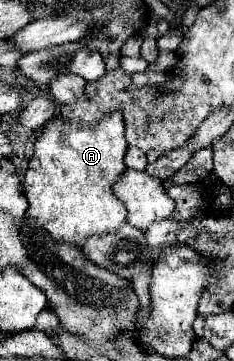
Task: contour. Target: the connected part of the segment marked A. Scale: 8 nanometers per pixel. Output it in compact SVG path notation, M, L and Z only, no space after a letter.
M113 112L111 116L105 116L95 126L81 126L77 122L69 122L63 118L49 120L41 136L35 140L35 154L29 160L29 168L25 172L23 194L29 202L27 216L39 220L45 232L57 242L71 244L77 248L89 236L115 232L125 222L125 214L127 214L125 206L113 194L113 184L125 172L125 164L123 164L125 152L127 152L127 142L125 142L125 124L121 112Z

